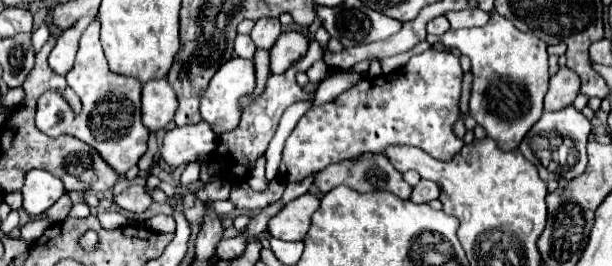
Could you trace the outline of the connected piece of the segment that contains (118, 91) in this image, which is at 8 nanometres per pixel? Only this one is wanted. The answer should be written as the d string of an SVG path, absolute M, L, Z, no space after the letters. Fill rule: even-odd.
M96 20L90 22L90 26L84 30L80 38L80 48L76 54L76 62L72 70L66 74L68 86L74 92L82 92L82 110L76 114L70 104L56 92L56 90L46 90L38 98L38 108L36 108L36 126L48 136L62 136L70 134L76 136L78 140L90 144L94 150L100 152L100 156L114 166L118 174L126 174L146 152L146 142L148 142L148 128L142 124L142 112L140 112L140 92L142 92L142 82L126 76L118 76L110 72L100 40L98 40L98 30L100 24ZM62 112L64 120L56 122L56 114Z

